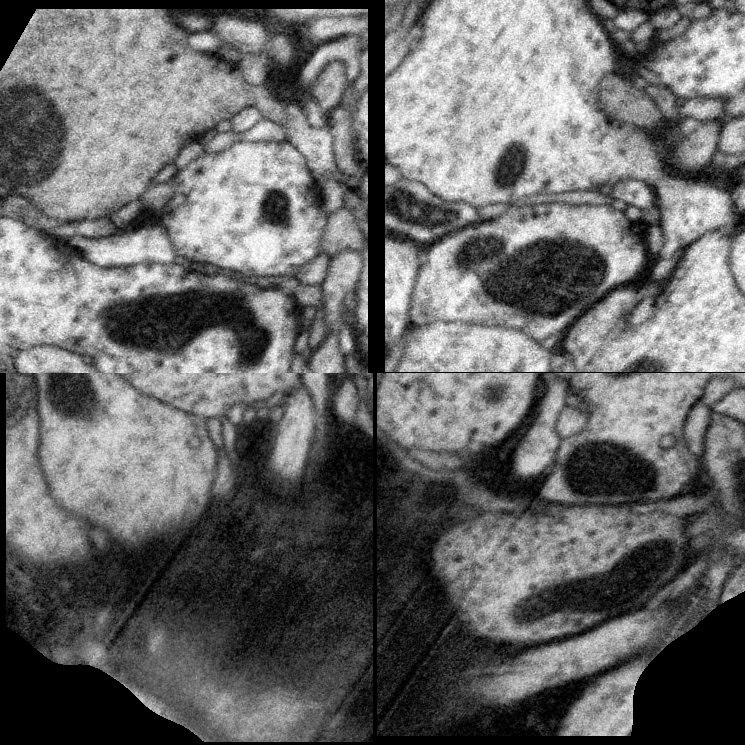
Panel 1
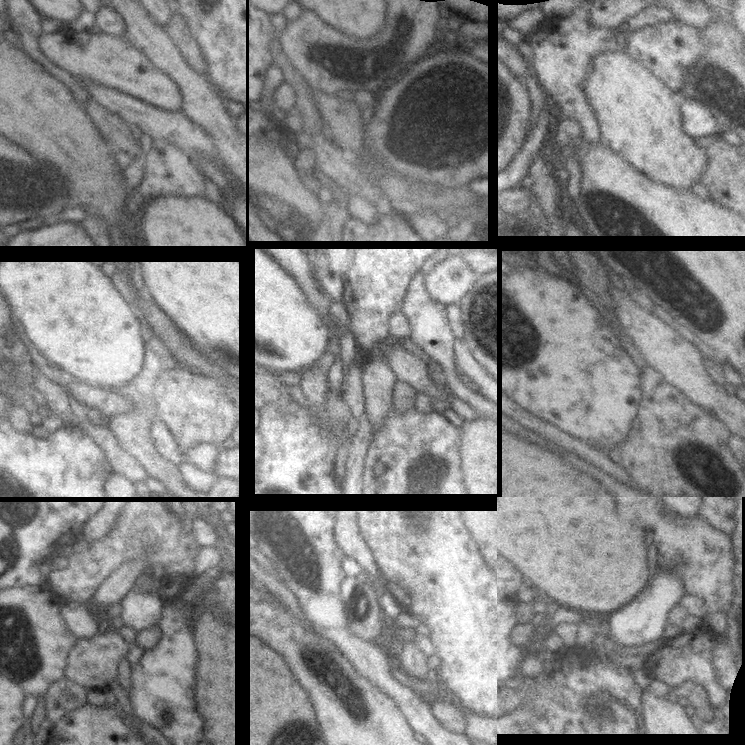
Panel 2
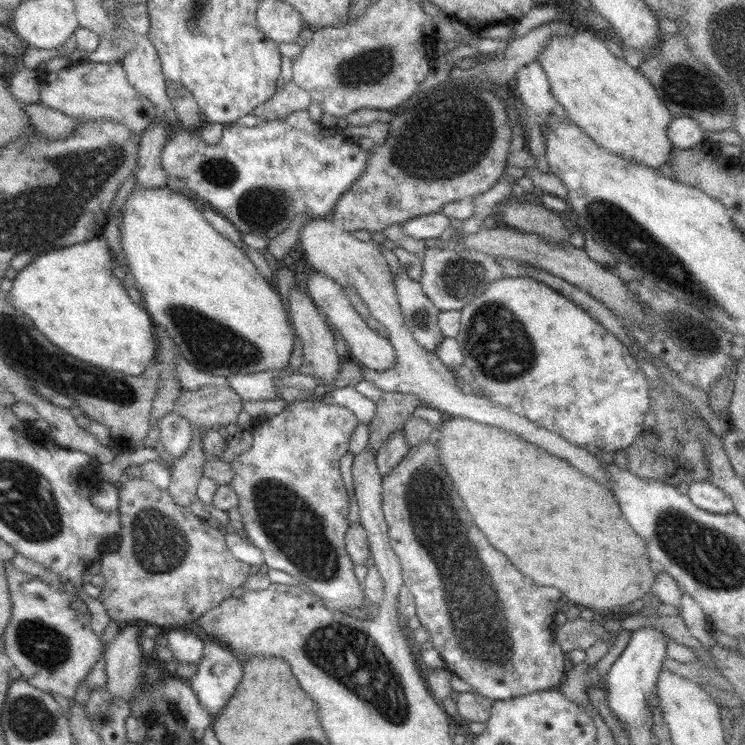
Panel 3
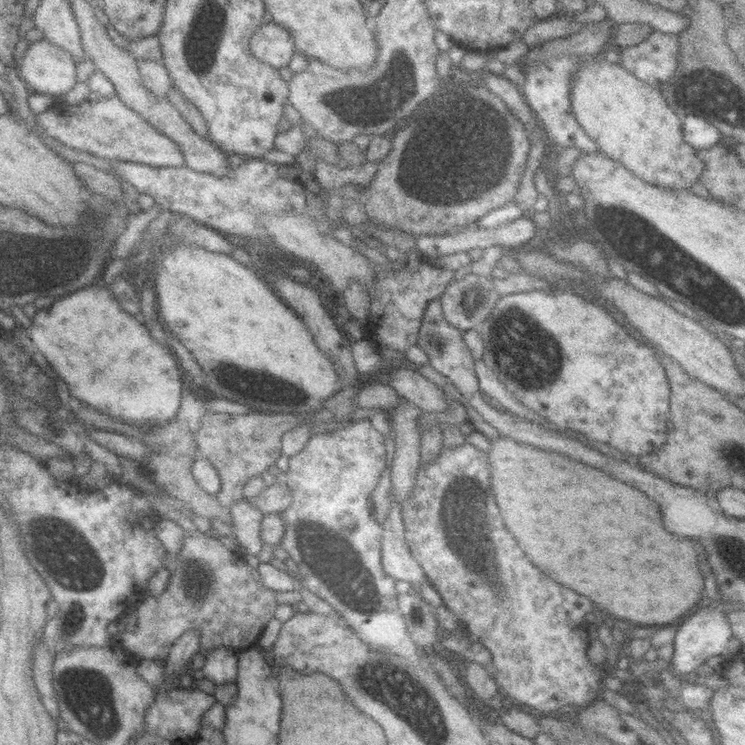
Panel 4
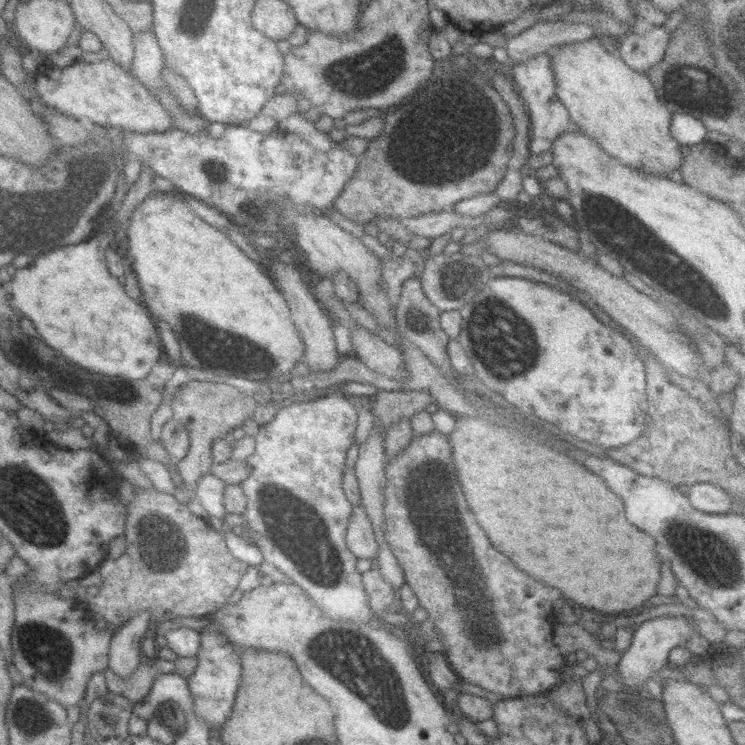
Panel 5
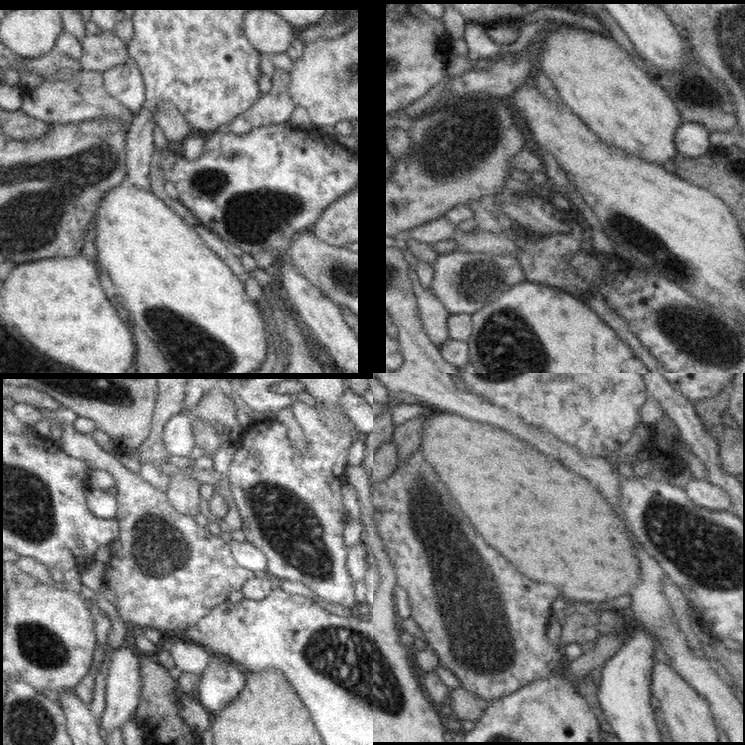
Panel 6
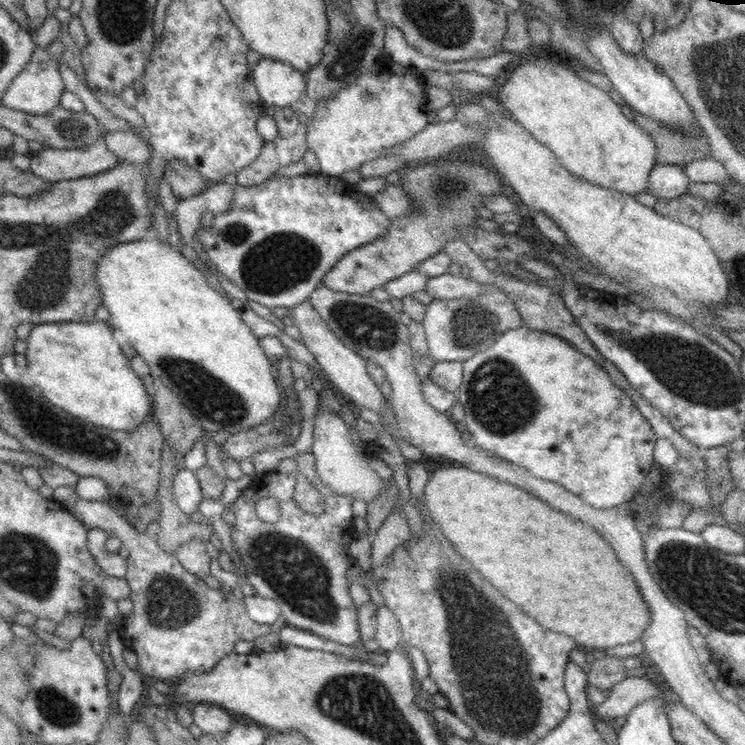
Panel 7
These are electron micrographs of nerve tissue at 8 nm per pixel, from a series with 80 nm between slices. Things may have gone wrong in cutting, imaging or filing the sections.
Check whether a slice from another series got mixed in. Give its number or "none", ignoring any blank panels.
1

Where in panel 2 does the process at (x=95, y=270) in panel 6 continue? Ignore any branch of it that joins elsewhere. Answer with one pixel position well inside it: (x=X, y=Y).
(x=71, y=312)

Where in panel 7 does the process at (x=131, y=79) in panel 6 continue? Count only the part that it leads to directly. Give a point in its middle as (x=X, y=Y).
(x=125, y=146)

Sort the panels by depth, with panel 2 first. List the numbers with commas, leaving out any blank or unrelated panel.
2, 4, 5, 3, 6, 7

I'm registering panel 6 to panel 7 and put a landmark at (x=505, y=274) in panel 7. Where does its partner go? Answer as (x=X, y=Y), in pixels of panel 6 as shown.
(x=517, y=229)

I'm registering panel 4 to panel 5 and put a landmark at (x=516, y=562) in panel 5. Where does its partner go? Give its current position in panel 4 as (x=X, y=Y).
(x=550, y=577)

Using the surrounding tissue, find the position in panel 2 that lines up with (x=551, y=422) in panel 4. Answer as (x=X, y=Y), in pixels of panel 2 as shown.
(x=518, y=410)

